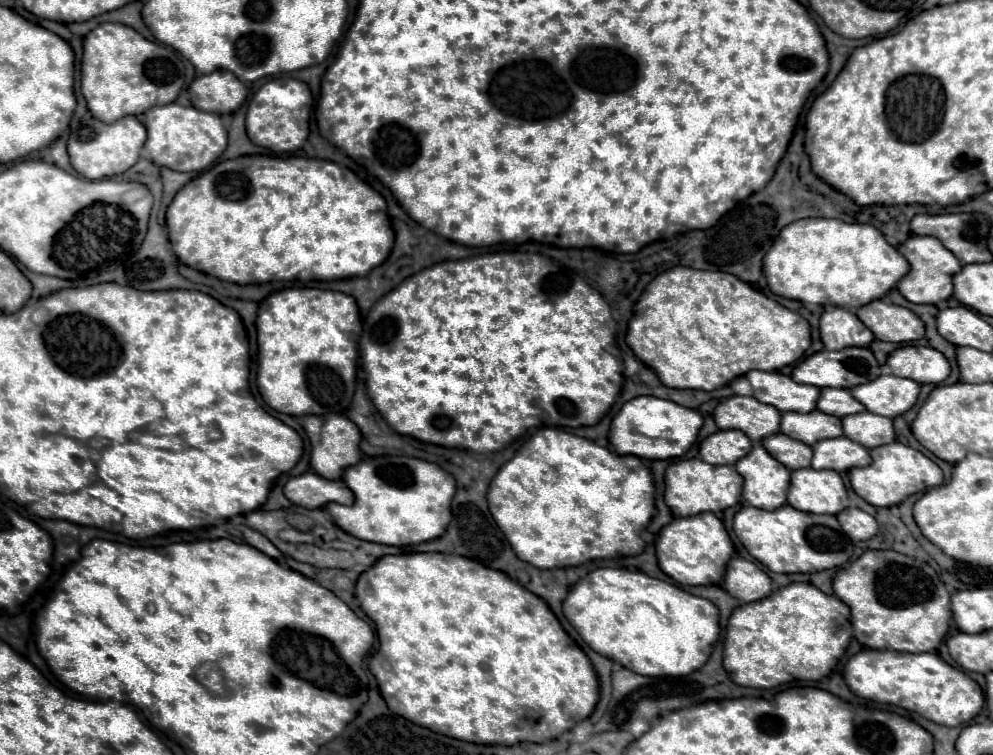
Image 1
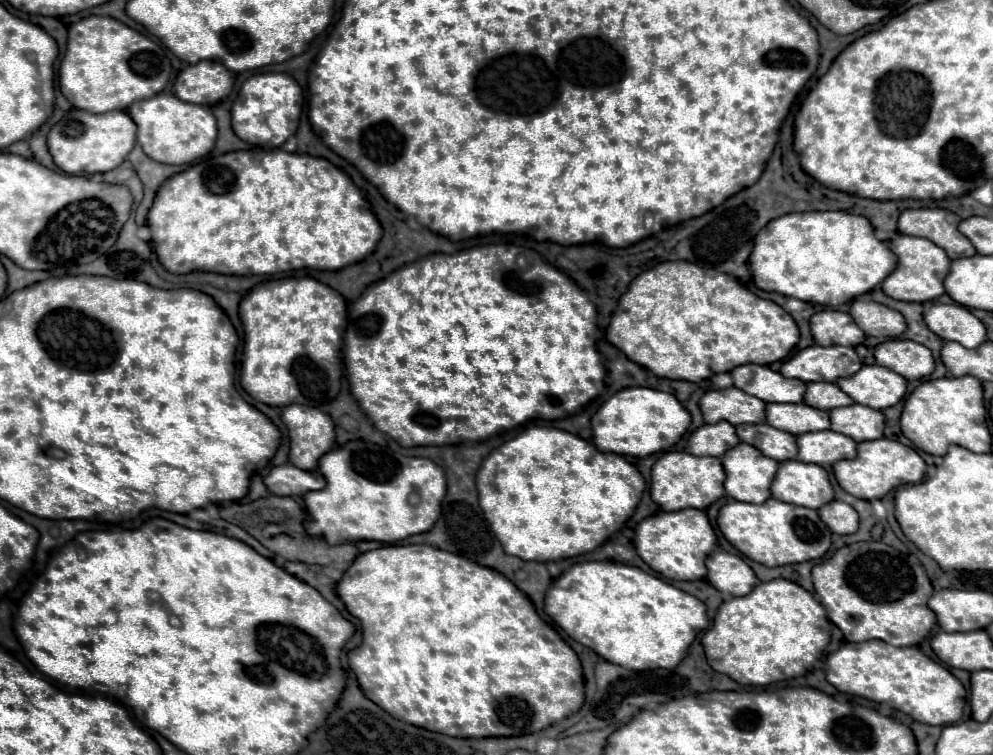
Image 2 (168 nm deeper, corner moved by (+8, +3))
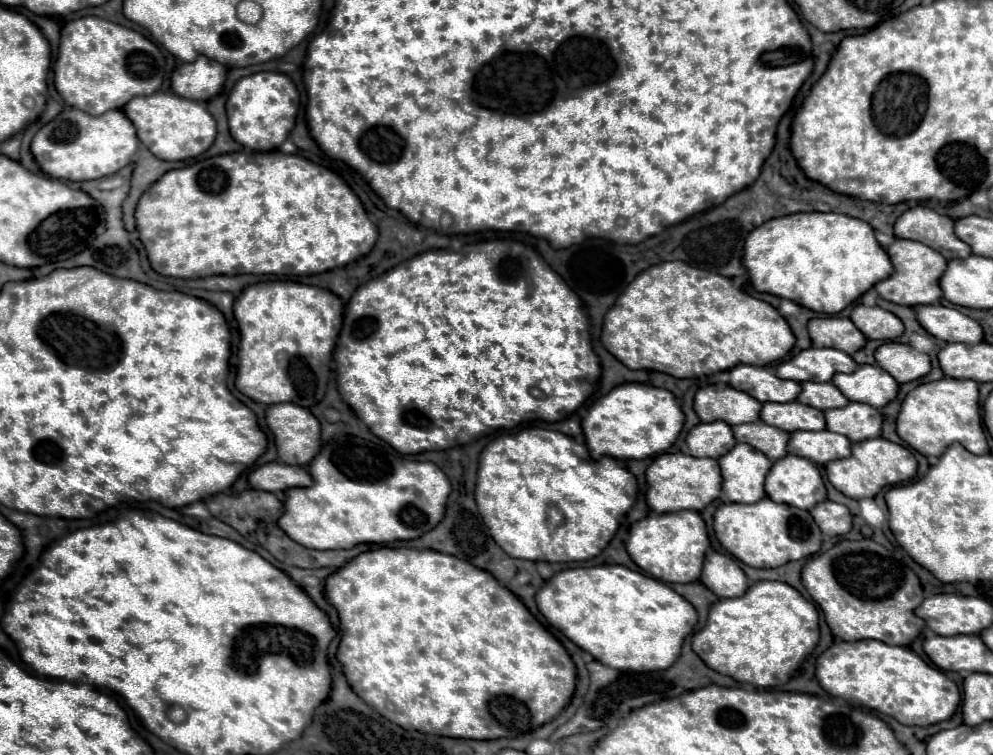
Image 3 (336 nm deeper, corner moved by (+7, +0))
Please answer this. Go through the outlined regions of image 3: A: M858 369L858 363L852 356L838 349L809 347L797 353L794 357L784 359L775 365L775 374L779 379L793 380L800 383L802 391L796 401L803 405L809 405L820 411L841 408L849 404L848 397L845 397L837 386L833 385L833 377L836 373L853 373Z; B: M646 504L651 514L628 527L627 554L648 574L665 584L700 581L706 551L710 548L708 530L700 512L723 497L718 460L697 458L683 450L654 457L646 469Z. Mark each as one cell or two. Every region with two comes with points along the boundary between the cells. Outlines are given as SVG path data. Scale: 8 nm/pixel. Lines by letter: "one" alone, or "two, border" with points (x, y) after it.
A: two, border (831, 382), (803, 381), (800, 384)
B: two, border (699, 512), (697, 510), (683, 509), (680, 511), (651, 513)

